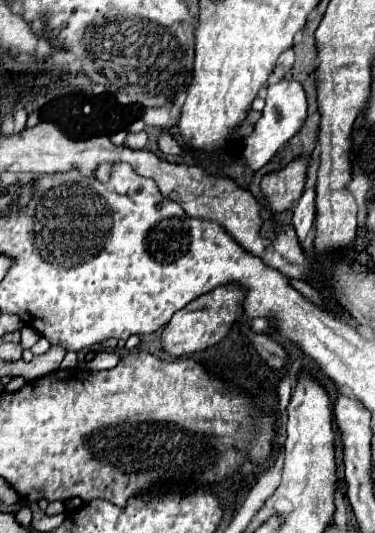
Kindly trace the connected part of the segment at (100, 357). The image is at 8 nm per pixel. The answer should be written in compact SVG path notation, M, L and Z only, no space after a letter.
M102 350L102 352L98 352L98 354L96 354L96 358L94 358L94 360L83 360L78 364L78 367L81 370L94 372L114 368L118 362L120 362L120 356L118 356L114 350Z

